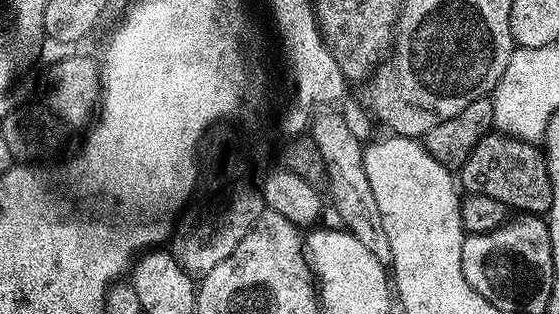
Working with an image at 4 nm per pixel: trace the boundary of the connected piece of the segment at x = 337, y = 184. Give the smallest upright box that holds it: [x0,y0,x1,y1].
[316,123,392,264]

